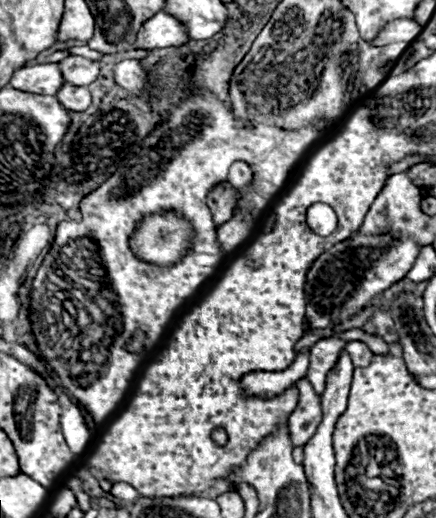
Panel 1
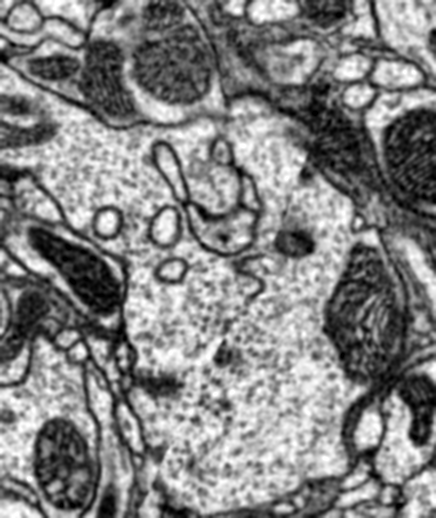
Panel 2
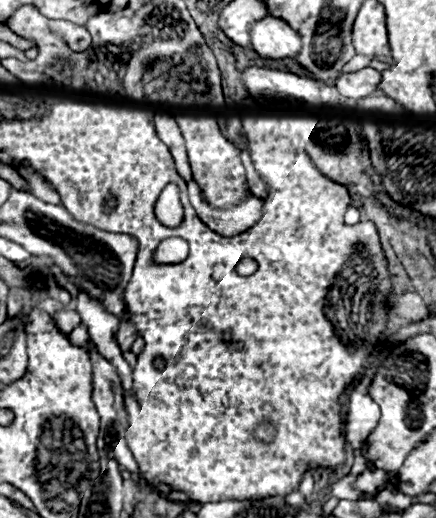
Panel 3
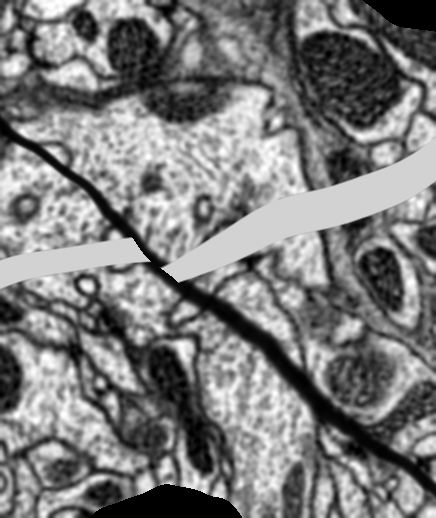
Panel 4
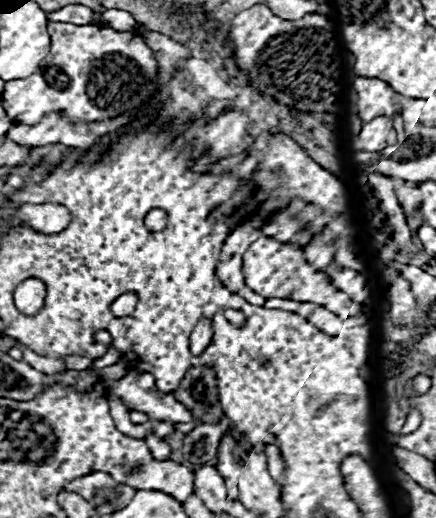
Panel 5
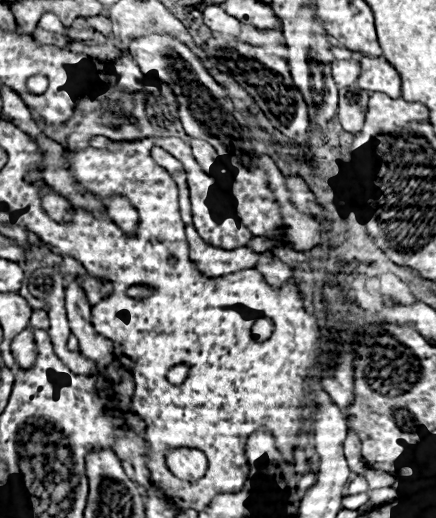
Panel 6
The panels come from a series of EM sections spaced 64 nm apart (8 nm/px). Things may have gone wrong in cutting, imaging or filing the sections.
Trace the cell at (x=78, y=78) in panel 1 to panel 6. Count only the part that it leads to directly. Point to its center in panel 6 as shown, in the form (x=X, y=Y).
(x=343, y=73)

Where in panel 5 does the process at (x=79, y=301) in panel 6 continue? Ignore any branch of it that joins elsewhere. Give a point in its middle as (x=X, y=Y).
(x=136, y=390)

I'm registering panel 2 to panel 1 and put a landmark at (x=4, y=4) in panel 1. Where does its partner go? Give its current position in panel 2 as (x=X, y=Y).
(x=433, y=0)

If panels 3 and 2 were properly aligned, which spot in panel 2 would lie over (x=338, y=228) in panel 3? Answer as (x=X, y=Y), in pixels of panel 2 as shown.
(x=344, y=241)

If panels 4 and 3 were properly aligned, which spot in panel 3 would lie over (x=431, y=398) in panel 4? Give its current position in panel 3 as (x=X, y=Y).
(x=167, y=17)

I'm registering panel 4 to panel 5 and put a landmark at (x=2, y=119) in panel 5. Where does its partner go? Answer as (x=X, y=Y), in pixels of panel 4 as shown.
(x=25, y=58)

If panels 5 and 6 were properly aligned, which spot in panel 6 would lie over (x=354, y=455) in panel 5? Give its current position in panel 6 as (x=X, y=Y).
(x=2, y=157)

